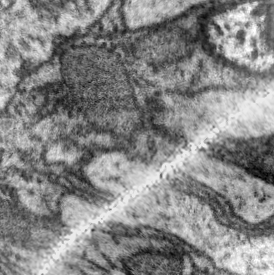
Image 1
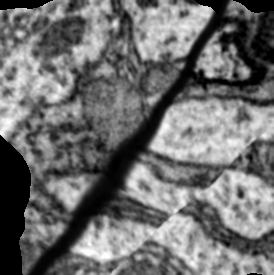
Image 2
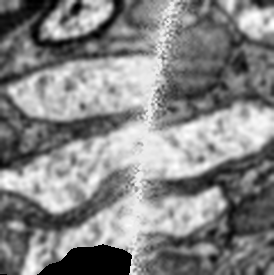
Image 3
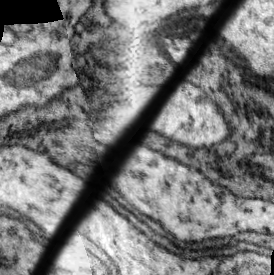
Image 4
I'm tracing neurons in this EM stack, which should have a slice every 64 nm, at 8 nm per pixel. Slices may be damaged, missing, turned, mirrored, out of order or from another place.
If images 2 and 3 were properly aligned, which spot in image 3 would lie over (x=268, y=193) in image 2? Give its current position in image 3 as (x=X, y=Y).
(x=42, y=166)

